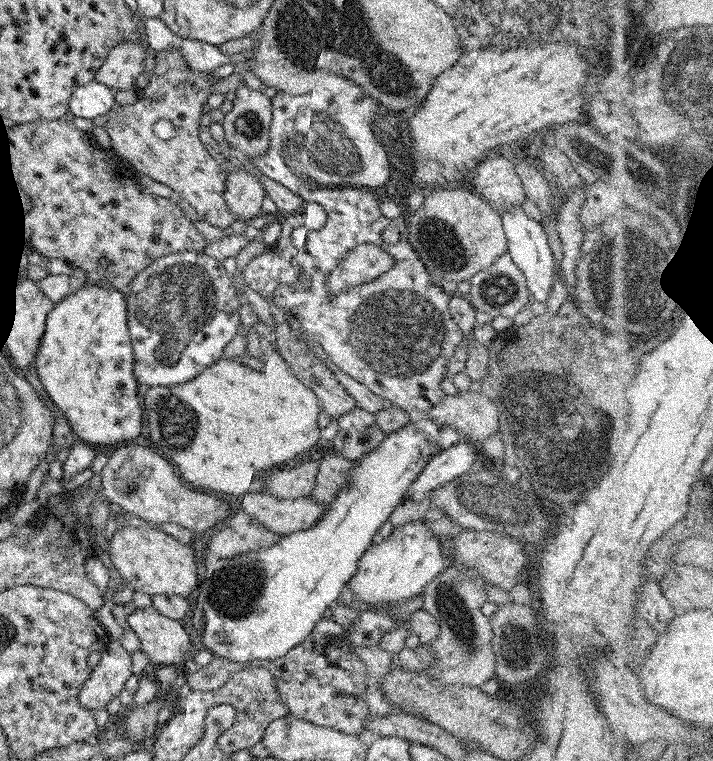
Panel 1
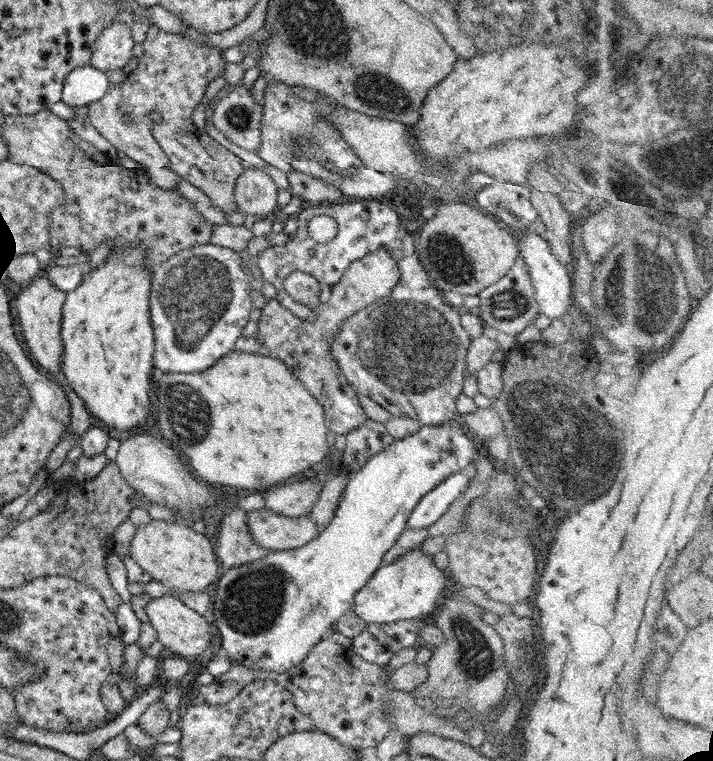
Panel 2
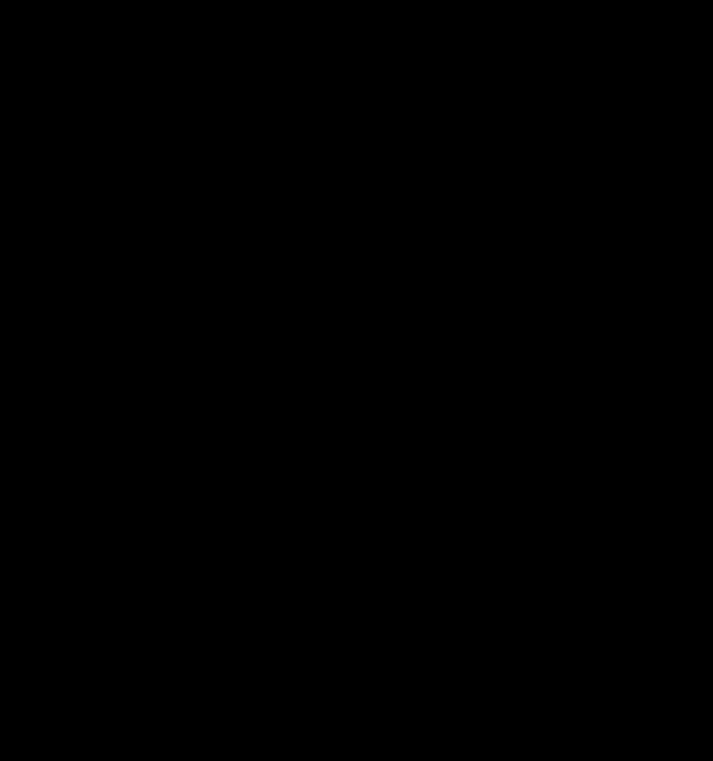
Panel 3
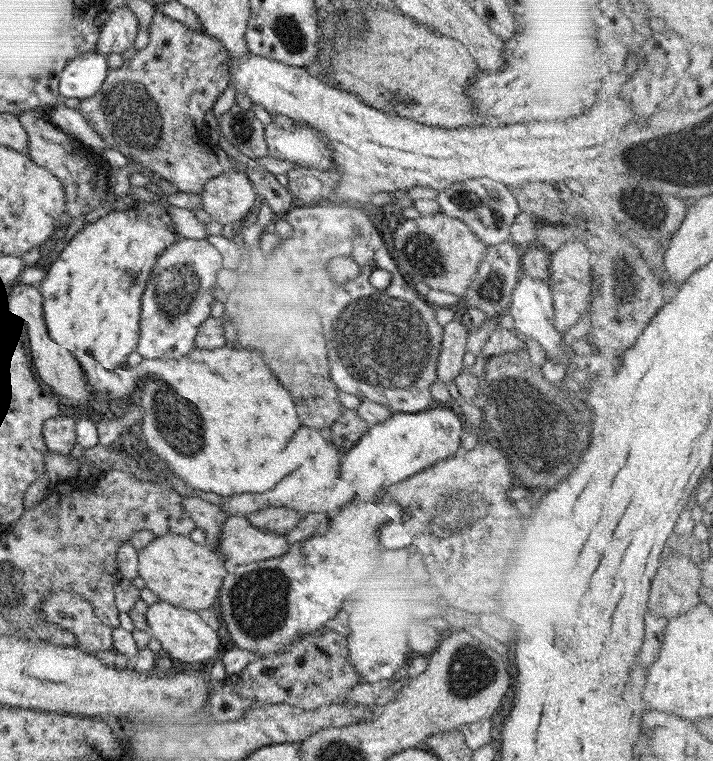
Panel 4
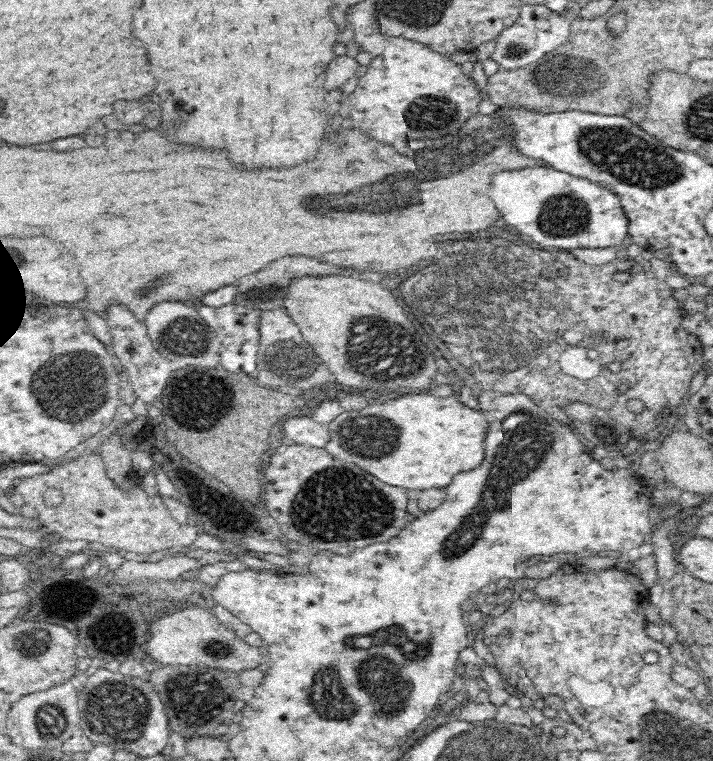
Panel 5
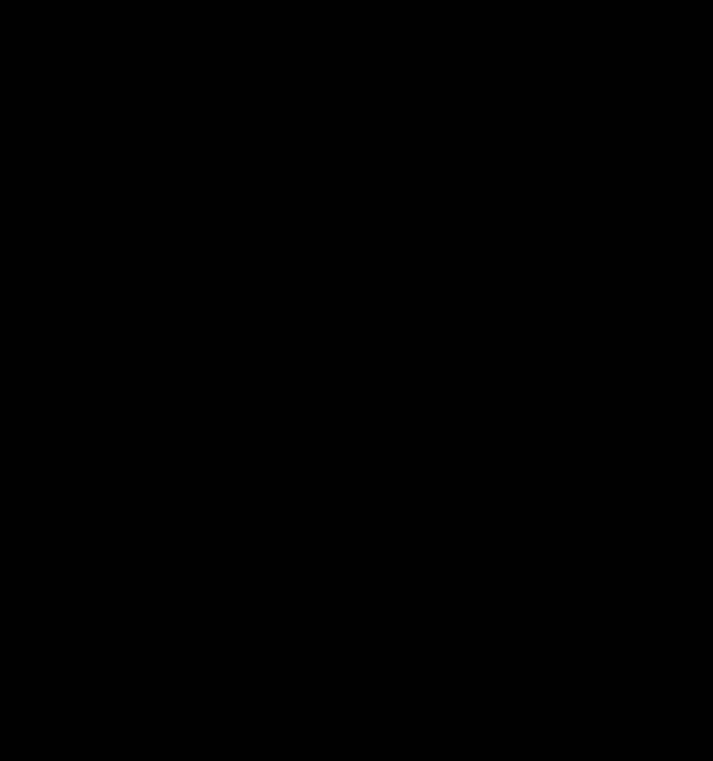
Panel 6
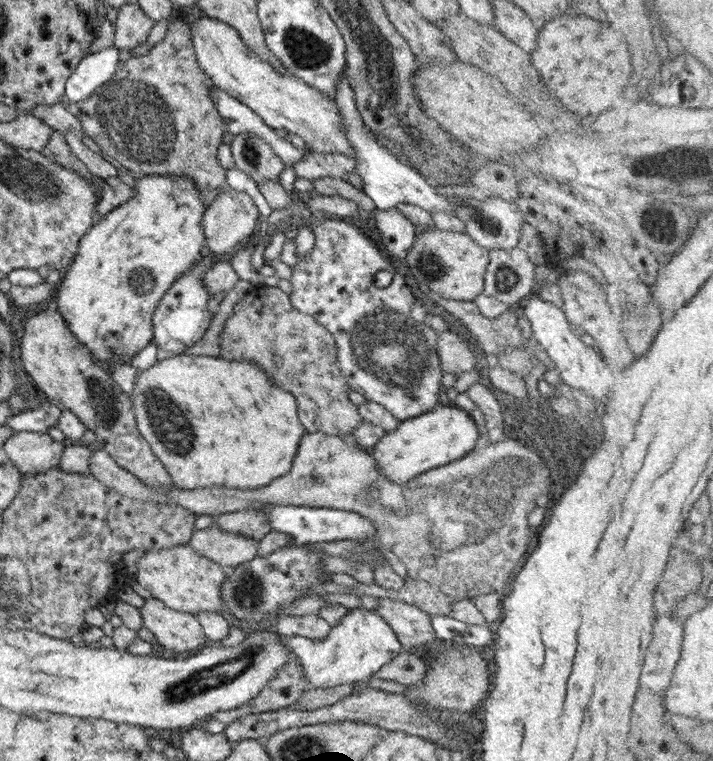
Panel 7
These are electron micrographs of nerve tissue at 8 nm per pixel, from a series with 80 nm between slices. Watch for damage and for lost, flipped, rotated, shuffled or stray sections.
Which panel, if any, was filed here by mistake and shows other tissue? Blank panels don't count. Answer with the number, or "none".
5

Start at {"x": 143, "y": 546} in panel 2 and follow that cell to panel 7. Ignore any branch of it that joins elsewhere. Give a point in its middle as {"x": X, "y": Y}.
{"x": 185, "y": 582}

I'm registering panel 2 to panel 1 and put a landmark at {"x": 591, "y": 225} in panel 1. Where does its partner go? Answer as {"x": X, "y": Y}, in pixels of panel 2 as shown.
{"x": 600, "y": 238}

